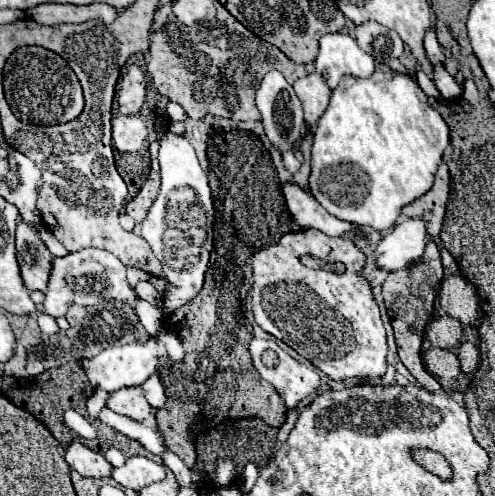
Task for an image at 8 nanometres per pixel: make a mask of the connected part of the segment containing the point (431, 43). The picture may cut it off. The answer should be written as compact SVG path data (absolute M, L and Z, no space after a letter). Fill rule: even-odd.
M427 29L425 33L425 51L427 51L427 57L433 65L443 65L443 51L441 51L441 45L435 37L435 29Z

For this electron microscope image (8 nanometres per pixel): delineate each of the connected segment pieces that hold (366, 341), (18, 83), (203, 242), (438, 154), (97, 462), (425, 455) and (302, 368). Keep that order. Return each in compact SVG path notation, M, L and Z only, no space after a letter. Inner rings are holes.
M301 229L297 233L287 233L279 243L255 251L253 255L253 287L251 287L251 305L255 313L255 323L293 347L299 355L309 359L315 367L327 373L335 381L349 381L353 377L381 377L387 369L387 341L385 327L381 321L379 305L373 297L371 283L361 275L365 267L365 253L345 237L329 237L317 229ZM303 255L313 255L325 263L341 261L347 265L345 273L337 275L329 269L309 269L301 263Z
M37 45L19 47L11 53L3 69L3 87L11 111L23 123L57 125L73 121L83 111L83 91L73 69L61 55Z
M165 131L159 139L159 163L161 191L141 223L141 237L151 245L157 259L163 263L169 281L163 311L171 315L175 307L193 299L203 287L209 253L213 249L213 199L207 175L197 161L195 149L185 137Z
M375 71L367 79L347 75L339 81L327 111L313 131L309 189L331 215L355 225L371 225L373 229L383 231L397 221L403 205L415 201L431 189L435 171L449 143L449 125L431 107L429 97L411 75L395 71Z
M73 439L65 451L65 461L83 477L109 477L111 465L101 453L91 451L79 439Z
M415 451L413 457L415 457L423 467L427 467L427 469L433 471L433 473L437 473L439 477L443 477L443 479L449 479L449 477L451 477L449 467L447 467L445 459L443 459L439 453L431 453L431 451Z
M253 337L251 345L251 359L255 369L259 371L259 375L269 381L279 395L285 399L287 409L299 405L309 393L315 393L319 387L319 373L317 369L307 363L307 361L299 361L295 357L291 357L287 351L283 351L275 341L263 341ZM271 349L277 353L279 363L275 367L267 367L261 361L261 355Z

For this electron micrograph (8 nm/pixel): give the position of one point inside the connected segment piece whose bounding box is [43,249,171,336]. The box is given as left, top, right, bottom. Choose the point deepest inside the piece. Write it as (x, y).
(89, 276)

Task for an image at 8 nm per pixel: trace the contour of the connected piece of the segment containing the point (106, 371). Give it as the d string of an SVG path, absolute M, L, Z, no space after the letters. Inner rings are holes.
M151 337L147 343L129 343L123 347L105 349L93 359L85 359L83 369L95 389L103 389L111 395L125 387L139 387L149 375L155 373L161 357L165 357L165 347L157 337Z

